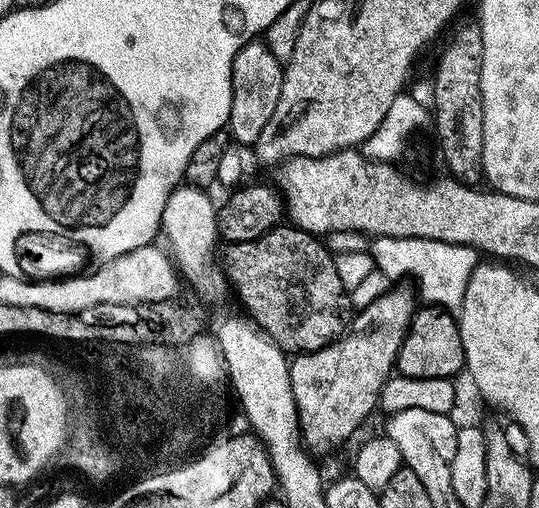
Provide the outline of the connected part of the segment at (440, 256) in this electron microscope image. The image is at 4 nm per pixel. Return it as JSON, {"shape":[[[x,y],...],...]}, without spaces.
{"shape":[[[376,236],[369,241],[368,253],[378,274],[392,280],[390,282],[401,281],[398,279],[406,274],[414,276],[418,284],[416,290],[423,303],[444,308],[455,316],[460,313],[466,286],[480,260],[479,251],[470,246],[417,237]]]}

